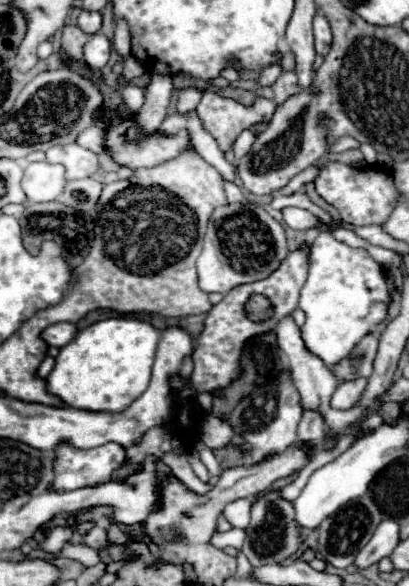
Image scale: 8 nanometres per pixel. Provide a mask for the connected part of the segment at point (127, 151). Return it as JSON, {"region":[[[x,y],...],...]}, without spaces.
{"region":[[[122,121],[106,133],[106,147],[110,155],[116,159],[116,163],[132,169],[154,167],[176,157],[188,145],[190,137],[186,131],[176,135],[142,135],[134,129],[130,131],[130,121]]]}

